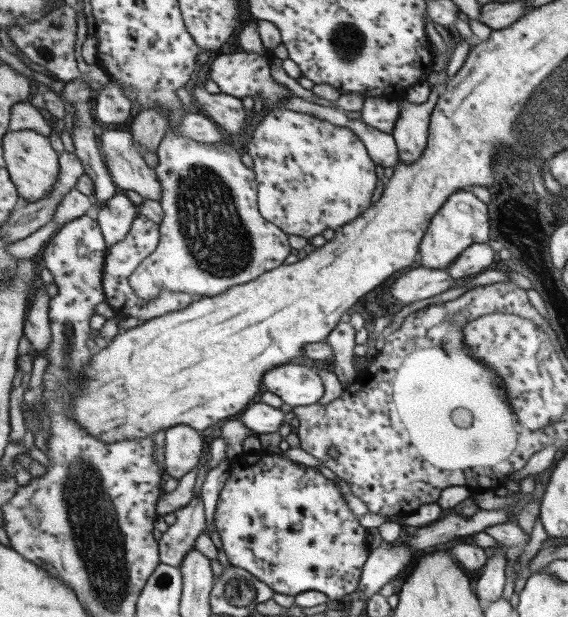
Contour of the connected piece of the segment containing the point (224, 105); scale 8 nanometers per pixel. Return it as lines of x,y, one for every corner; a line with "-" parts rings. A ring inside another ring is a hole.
205,86
194,87
193,95
210,118
226,131
226,134
241,132
246,117
240,98
226,93
212,94

